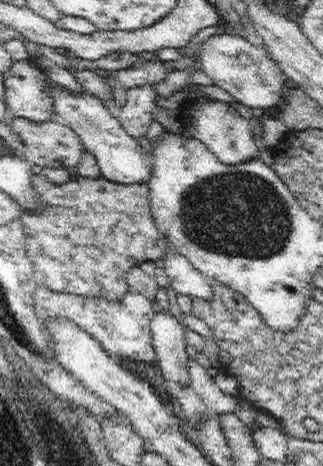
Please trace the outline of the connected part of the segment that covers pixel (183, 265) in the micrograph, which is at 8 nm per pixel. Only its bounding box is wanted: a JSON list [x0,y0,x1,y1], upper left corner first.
[165,255,214,302]

